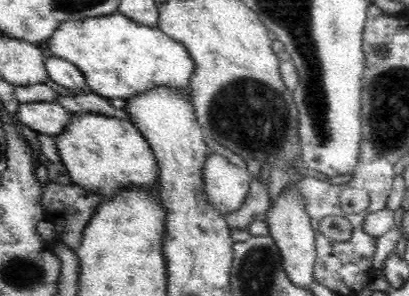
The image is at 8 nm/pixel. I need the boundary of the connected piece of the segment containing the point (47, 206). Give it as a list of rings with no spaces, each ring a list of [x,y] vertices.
[[[51,180],[47,184],[41,184],[43,189],[42,204],[44,216],[47,222],[52,222],[56,228],[58,243],[68,246],[71,250],[76,251],[79,248],[83,230],[86,224],[89,224],[93,212],[101,204],[101,195],[85,190],[72,182],[67,185],[55,183]]]

